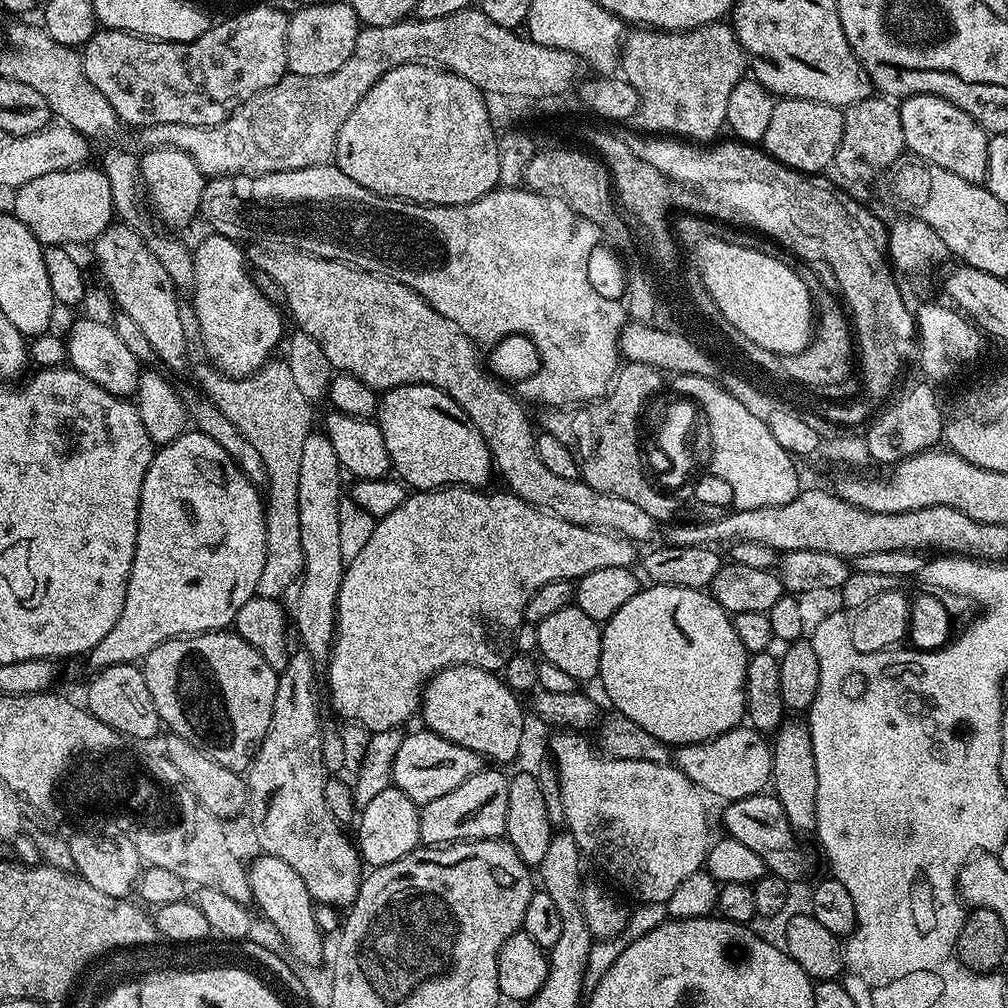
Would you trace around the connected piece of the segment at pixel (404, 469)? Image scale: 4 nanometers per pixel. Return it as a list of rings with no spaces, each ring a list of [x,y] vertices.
[[[403,384],[387,389],[379,397],[374,419],[382,430],[392,468],[409,484],[409,489],[431,490],[445,486],[463,486],[480,490],[494,476],[492,455],[482,434],[472,425],[462,406],[458,406],[454,398],[432,384]]]

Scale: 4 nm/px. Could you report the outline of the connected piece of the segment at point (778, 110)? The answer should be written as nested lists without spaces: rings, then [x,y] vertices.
[[[780,98],[773,103],[770,126],[766,126],[762,148],[788,168],[802,174],[820,174],[827,164],[835,161],[836,151],[842,142],[843,125],[844,113],[839,108],[813,100]]]

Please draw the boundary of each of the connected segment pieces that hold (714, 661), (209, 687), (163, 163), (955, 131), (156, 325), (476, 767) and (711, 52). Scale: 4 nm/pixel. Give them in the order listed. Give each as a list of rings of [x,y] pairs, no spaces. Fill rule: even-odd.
[[[652,584],[641,587],[640,591],[618,610],[603,625],[600,633],[602,638],[602,658],[600,659],[600,674],[598,684],[604,687],[608,700],[613,704],[619,715],[630,718],[630,722],[638,722],[642,730],[654,734],[662,743],[669,746],[682,744],[697,744],[703,740],[712,740],[718,734],[729,732],[731,728],[737,727],[745,719],[744,710],[744,679],[746,678],[746,666],[750,653],[738,642],[738,634],[734,634],[732,616],[719,604],[707,591],[699,588],[683,588],[682,586],[666,586],[665,584]]]
[[[235,630],[197,632],[195,636],[167,640],[165,644],[160,644],[150,655],[144,657],[142,671],[146,678],[146,686],[150,686],[150,695],[154,698],[154,706],[158,706],[161,721],[167,727],[169,724],[175,735],[186,738],[186,742],[190,742],[195,748],[199,748],[203,755],[209,756],[214,762],[218,762],[235,772],[243,773],[251,765],[252,759],[256,757],[256,752],[260,749],[262,738],[266,738],[266,730],[270,726],[270,714],[274,714],[274,694],[278,690],[280,677],[272,669],[270,662],[266,662],[266,658],[262,658],[262,654],[258,650],[254,650],[254,646],[250,646],[250,642],[242,639]]]
[[[148,148],[140,156],[140,179],[146,200],[152,203],[156,216],[165,224],[165,229],[176,230],[192,219],[197,219],[200,199],[204,193],[206,177],[192,158],[177,148]]]
[[[923,94],[918,96],[905,96],[899,101],[898,107],[900,109],[900,117],[902,118],[902,134],[904,135],[904,147],[909,153],[913,152],[913,157],[919,158],[921,161],[928,164],[937,164],[946,170],[950,170],[950,174],[958,174],[958,178],[966,178],[966,182],[971,184],[984,184],[988,178],[988,142],[990,139],[989,133],[985,132],[982,125],[977,120],[970,118],[970,114],[966,114],[966,110],[962,110],[958,106],[954,106],[950,102],[946,102],[940,96],[925,96]]]
[[[113,222],[101,236],[97,237],[94,247],[96,247],[96,264],[100,267],[100,276],[104,279],[105,286],[112,291],[112,300],[117,304],[115,307],[124,312],[131,321],[135,321],[135,325],[142,330],[142,335],[150,342],[155,352],[155,359],[159,362],[161,360],[165,364],[163,367],[169,373],[184,372],[188,368],[188,332],[184,329],[184,320],[180,317],[180,304],[176,301],[177,285],[168,277],[166,270],[162,270],[162,262],[158,262],[148,249],[147,239],[143,235],[140,237],[136,230],[133,225]]]
[[[419,731],[408,732],[403,737],[401,746],[394,754],[391,783],[417,806],[423,806],[434,802],[434,798],[442,798],[442,794],[450,794],[450,790],[462,786],[466,778],[481,772],[482,757],[474,750],[466,750],[466,746],[458,746],[442,738],[436,732]]]
[[[731,23],[700,25],[688,31],[661,31],[640,26],[624,37],[619,71],[632,84],[639,100],[638,121],[645,133],[671,134],[689,142],[712,142],[726,124],[726,98],[736,83],[745,79],[744,47],[738,42]]]

